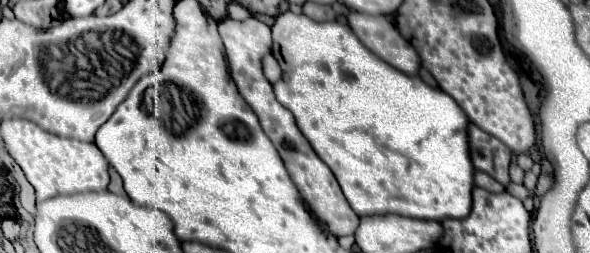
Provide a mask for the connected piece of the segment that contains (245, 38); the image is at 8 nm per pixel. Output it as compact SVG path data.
M250 17L246 21L224 19L222 23L218 23L218 31L220 31L220 37L222 37L224 47L226 47L226 59L228 59L230 71L232 71L232 79L238 87L238 93L252 107L252 111L258 115L264 133L274 143L276 151L280 153L292 181L296 183L296 187L302 195L302 199L308 203L310 211L320 221L324 221L328 233L332 233L336 237L354 235L356 229L358 229L358 223L360 223L358 215L348 205L344 193L340 191L340 185L338 185L334 173L330 171L330 167L326 163L322 163L320 157L314 153L308 139L296 127L296 121L294 121L292 113L276 101L274 89L272 89L270 81L264 77L262 59L264 59L266 53L270 53L270 45L272 45L270 27L262 21L258 21L256 17Z

